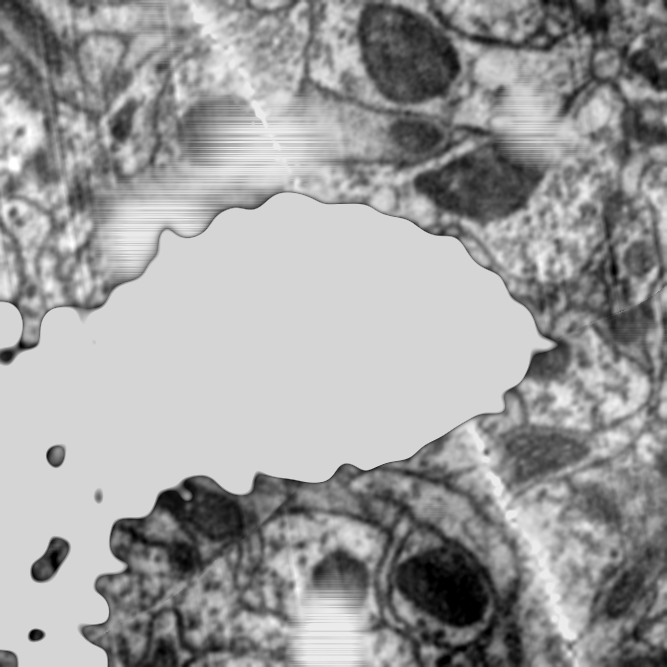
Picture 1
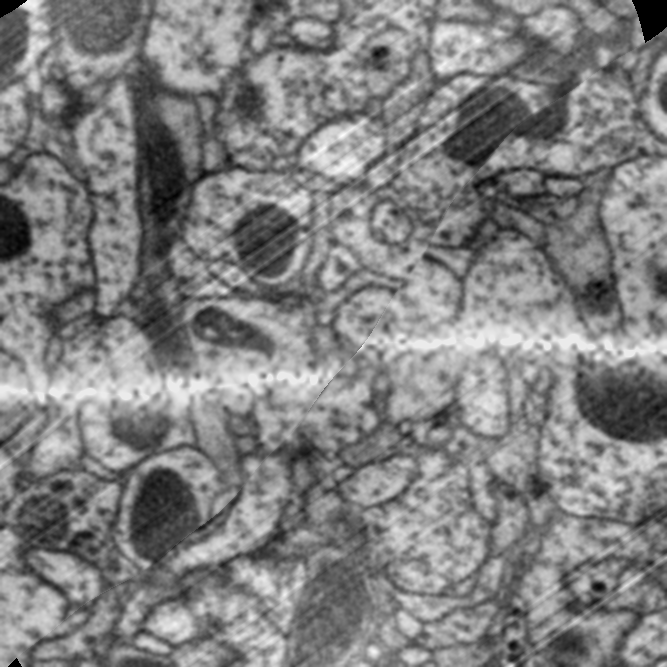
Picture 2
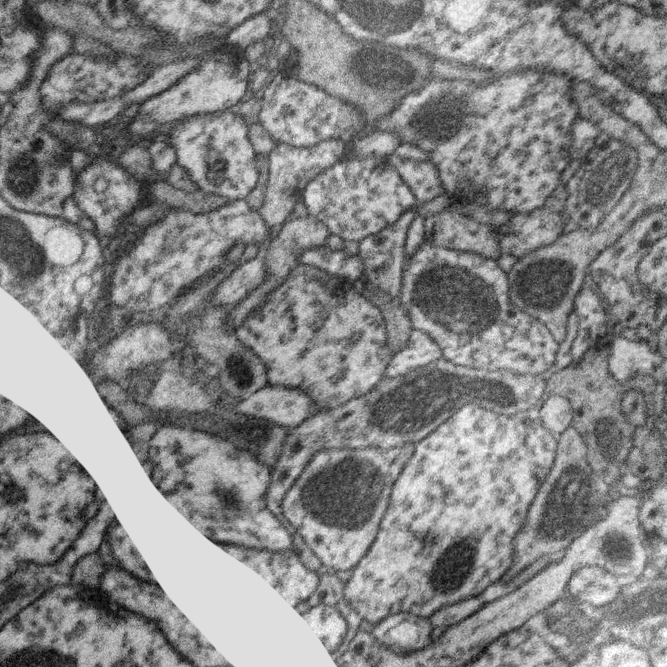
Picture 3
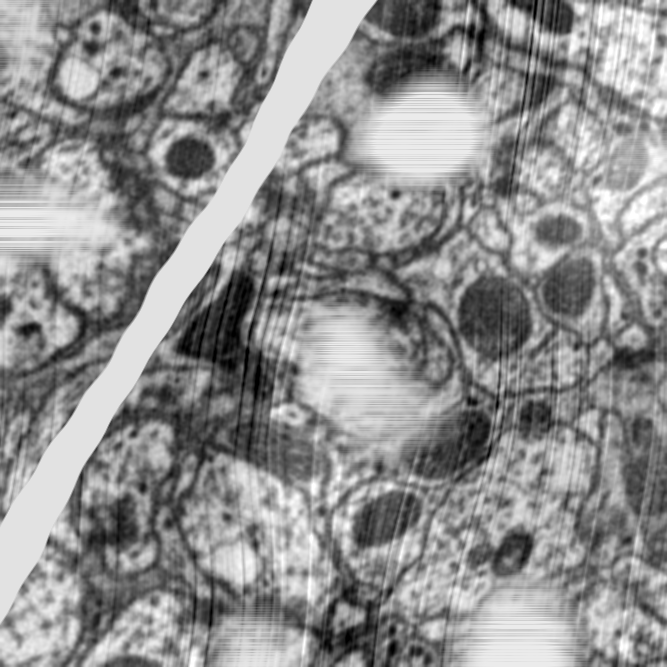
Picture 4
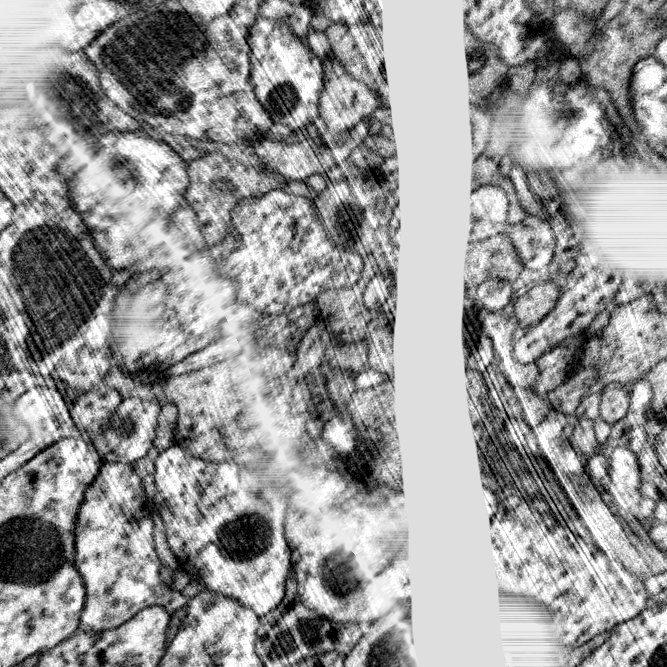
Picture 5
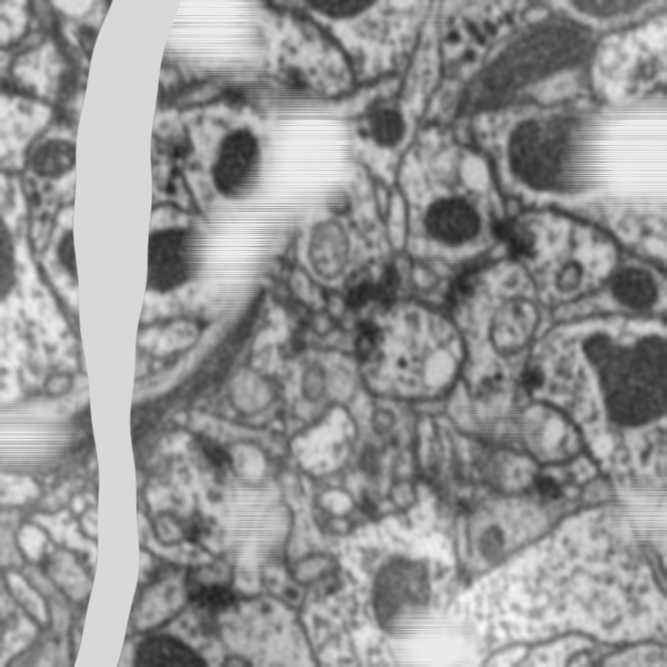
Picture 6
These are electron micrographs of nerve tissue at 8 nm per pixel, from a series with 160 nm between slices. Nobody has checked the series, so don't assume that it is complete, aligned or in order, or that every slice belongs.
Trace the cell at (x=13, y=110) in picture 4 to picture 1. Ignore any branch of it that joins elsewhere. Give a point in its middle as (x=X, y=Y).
(x=30, y=225)

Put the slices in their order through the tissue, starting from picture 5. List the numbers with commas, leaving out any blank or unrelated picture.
5, 6, 2, 1, 3, 4

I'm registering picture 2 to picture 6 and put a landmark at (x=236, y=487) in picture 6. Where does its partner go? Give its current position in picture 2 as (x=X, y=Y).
(x=434, y=506)

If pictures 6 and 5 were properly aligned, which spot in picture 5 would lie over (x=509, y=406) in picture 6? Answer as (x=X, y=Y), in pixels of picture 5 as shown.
(x=286, y=137)

